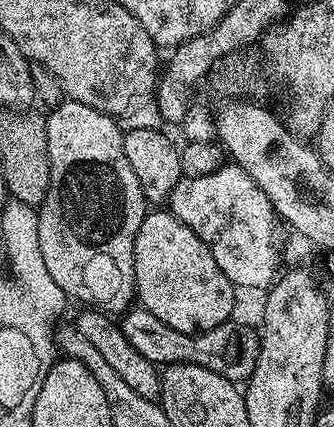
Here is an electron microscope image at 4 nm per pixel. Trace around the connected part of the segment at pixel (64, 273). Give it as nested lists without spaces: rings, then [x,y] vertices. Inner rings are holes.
[[[64,99],[62,104],[50,109],[51,117],[45,120],[47,126],[47,153],[51,163],[51,181],[49,182],[49,194],[42,204],[38,205],[39,225],[37,226],[37,239],[41,241],[41,258],[45,258],[45,266],[57,286],[72,301],[80,300],[83,306],[108,314],[123,314],[132,307],[135,295],[135,271],[133,270],[133,254],[135,253],[135,235],[141,230],[141,222],[147,216],[149,205],[147,199],[141,194],[141,186],[137,182],[137,174],[133,174],[133,166],[129,166],[129,158],[125,158],[125,146],[123,145],[124,131],[119,126],[118,119],[107,116],[101,110],[93,110],[93,106],[85,106],[76,100]]]

